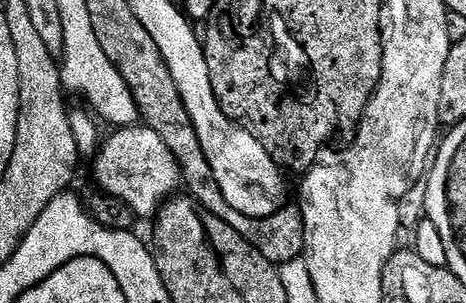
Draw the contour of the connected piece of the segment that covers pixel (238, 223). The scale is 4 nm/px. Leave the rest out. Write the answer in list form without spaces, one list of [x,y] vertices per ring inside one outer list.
[[[145,26],[99,28],[97,39],[101,42],[101,49],[109,56],[110,62],[130,86],[132,96],[139,107],[142,123],[157,134],[161,134],[161,142],[165,142],[173,158],[177,158],[186,191],[205,210],[213,213],[233,230],[237,230],[237,234],[241,234],[245,242],[249,242],[258,252],[265,254],[265,258],[269,258],[271,264],[278,266],[300,259],[303,255],[303,216],[298,207],[284,206],[271,216],[246,216],[241,214],[241,210],[233,210],[233,206],[225,202],[221,186],[217,186],[213,178],[213,166],[209,166],[209,158],[205,158],[205,150],[201,150],[201,142],[185,110],[185,102],[177,90],[177,82],[173,82],[173,74],[169,74],[169,66],[165,66],[161,50],[157,50],[157,42],[149,38],[149,30],[143,32],[144,28]]]

